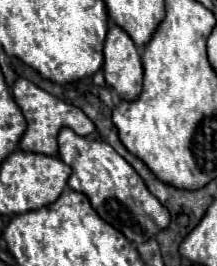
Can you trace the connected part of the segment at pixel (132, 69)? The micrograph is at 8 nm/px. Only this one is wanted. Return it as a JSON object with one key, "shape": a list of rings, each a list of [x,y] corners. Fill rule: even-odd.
{"shape":[[[119,25],[109,27],[103,53],[103,73],[107,85],[117,89],[123,99],[137,99],[141,93],[143,65],[135,43]]]}

